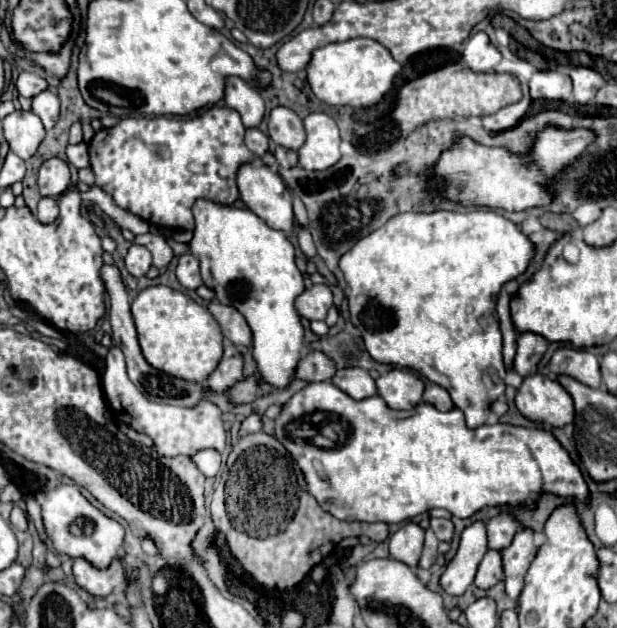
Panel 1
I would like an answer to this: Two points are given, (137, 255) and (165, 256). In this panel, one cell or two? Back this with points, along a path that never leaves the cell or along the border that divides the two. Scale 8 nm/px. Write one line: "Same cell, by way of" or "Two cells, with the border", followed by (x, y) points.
Two cells, with the border (133, 243), (146, 246), (146, 248), (150, 250), (153, 256), (153, 266)

